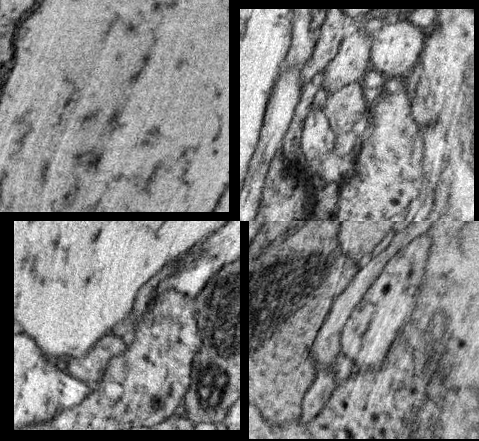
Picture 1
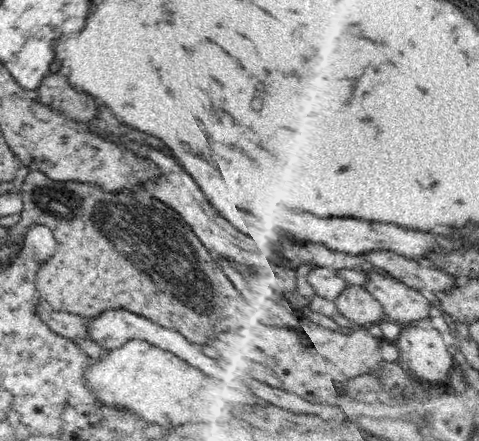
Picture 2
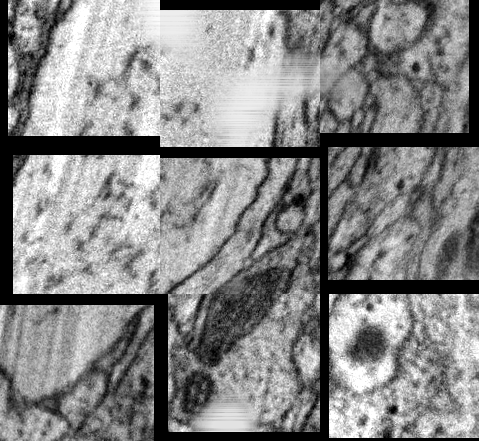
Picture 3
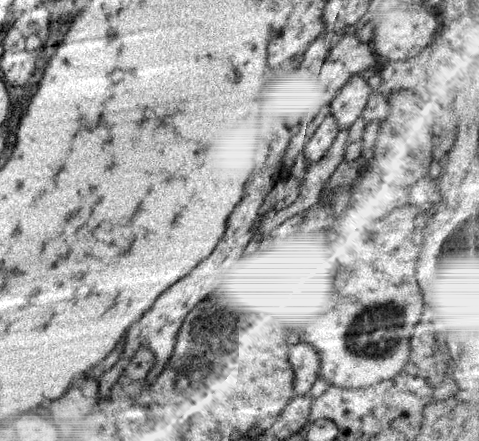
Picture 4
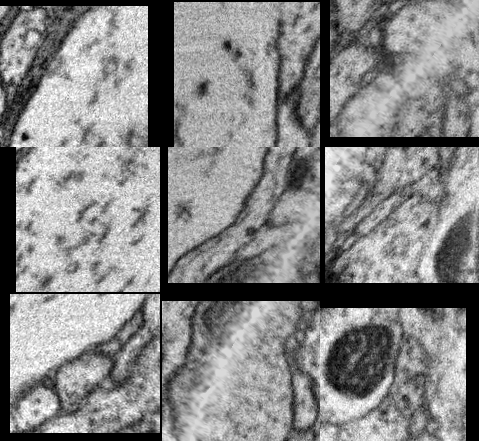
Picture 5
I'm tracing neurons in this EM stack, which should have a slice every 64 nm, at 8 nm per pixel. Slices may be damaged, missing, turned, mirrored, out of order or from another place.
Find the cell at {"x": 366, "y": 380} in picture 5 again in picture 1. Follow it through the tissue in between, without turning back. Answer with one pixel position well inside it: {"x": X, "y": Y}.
{"x": 377, "y": 320}

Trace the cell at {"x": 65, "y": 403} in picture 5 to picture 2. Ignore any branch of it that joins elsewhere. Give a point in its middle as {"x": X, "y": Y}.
{"x": 54, "y": 91}

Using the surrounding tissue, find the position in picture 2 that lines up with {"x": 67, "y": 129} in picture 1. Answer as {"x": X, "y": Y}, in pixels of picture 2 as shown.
{"x": 301, "y": 65}

